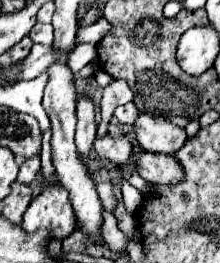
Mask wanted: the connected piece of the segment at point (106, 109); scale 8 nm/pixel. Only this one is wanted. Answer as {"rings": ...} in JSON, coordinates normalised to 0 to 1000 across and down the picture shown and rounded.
{"rings":[[[527,304],[527,312],[509,312],[500,327],[473,335],[473,365],[464,365],[464,388],[455,388],[464,456],[445,475],[445,517],[464,521],[491,506],[491,475],[518,411],[564,395],[564,388],[591,388],[591,380],[600,380],[600,350],[591,350],[591,327],[564,304]]]}

